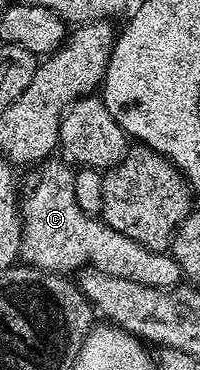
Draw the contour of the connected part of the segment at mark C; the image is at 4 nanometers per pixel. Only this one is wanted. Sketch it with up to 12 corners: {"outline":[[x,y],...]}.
{"outline":[[33,165],[18,186],[20,258],[59,276],[89,266],[163,290],[171,253],[83,211],[73,167]]}

